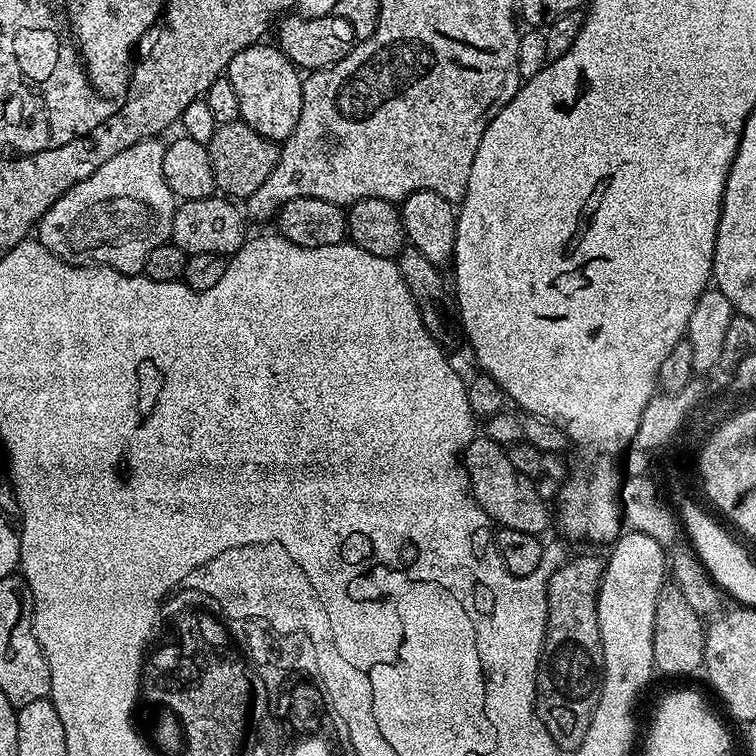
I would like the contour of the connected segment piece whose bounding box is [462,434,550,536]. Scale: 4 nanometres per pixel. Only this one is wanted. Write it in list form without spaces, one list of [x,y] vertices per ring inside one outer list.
[[[486,434],[477,435],[464,449],[462,463],[468,473],[471,495],[476,497],[482,511],[492,519],[493,525],[510,530],[522,530],[522,534],[540,536],[550,524],[550,508],[544,505],[537,485],[529,476],[521,476],[510,462],[507,451]]]

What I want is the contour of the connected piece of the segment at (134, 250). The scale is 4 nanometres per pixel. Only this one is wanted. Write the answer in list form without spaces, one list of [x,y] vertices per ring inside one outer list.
[[[160,138],[138,142],[122,150],[122,154],[114,154],[114,158],[102,162],[90,178],[70,186],[70,190],[66,190],[66,194],[62,194],[41,218],[38,225],[40,245],[68,264],[103,264],[106,268],[118,269],[124,276],[143,273],[147,255],[172,239],[178,201],[170,186],[166,186],[166,178],[162,174],[165,147],[165,141]]]

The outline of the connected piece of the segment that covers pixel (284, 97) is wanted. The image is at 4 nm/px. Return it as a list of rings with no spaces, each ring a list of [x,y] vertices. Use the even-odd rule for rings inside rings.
[[[268,42],[252,44],[234,54],[226,75],[230,86],[234,86],[234,94],[238,94],[240,120],[262,138],[273,142],[287,140],[294,126],[298,126],[298,114],[302,114],[302,76],[280,48],[271,48]]]

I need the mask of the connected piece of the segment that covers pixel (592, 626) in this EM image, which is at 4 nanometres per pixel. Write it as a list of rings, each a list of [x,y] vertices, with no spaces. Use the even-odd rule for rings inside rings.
[[[576,556],[565,559],[564,565],[548,577],[548,621],[544,635],[544,649],[536,671],[536,712],[542,718],[550,738],[562,749],[571,750],[586,738],[586,726],[598,706],[600,683],[604,681],[602,638],[598,630],[598,594],[604,577],[605,561],[596,556]]]

